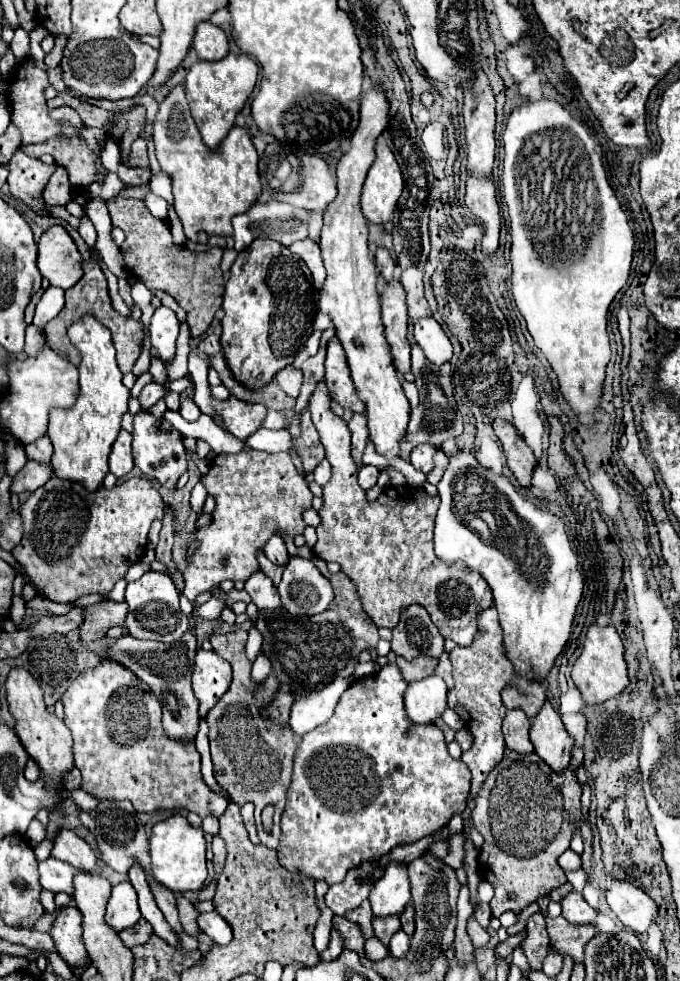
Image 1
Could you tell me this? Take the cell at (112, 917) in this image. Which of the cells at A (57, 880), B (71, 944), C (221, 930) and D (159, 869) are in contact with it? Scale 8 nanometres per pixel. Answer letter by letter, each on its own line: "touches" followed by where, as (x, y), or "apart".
A: apart
B: apart
C: apart
D: apart

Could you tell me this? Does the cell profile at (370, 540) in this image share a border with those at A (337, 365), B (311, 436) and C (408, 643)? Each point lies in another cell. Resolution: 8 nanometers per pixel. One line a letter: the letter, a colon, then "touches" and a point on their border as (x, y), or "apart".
A: touches (328, 389)
B: touches (317, 432)
C: touches (428, 615)

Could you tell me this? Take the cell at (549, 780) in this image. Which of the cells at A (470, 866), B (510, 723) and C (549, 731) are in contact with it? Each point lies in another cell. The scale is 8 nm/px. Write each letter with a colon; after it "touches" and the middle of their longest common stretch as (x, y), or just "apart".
A: touches (478, 865)
B: touches (515, 751)
C: touches (549, 767)

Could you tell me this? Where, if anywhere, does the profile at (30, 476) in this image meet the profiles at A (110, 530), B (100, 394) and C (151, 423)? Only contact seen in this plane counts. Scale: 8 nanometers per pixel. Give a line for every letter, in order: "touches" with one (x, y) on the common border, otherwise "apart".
A: touches (41, 485)
B: touches (50, 469)
C: apart

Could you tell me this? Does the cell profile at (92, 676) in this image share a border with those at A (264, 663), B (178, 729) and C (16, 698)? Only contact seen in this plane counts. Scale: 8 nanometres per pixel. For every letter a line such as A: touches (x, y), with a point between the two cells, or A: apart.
A: apart
B: touches (154, 695)
C: touches (72, 741)

